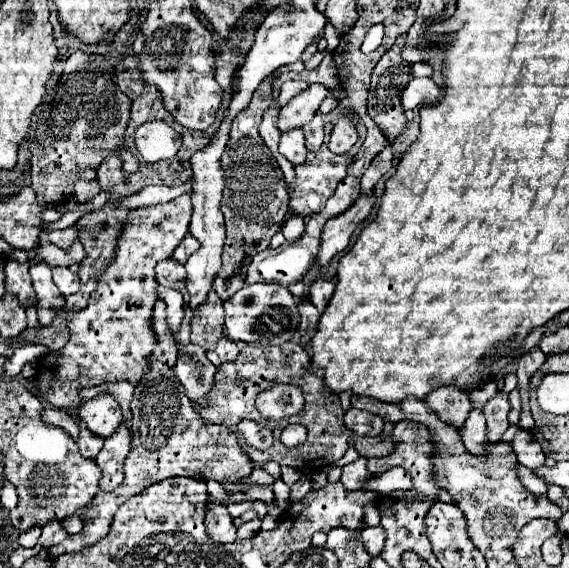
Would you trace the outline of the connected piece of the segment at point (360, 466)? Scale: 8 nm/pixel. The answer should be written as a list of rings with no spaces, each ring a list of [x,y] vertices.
[[[358,457],[356,461],[348,463],[342,467],[342,483],[346,489],[350,491],[358,491],[358,489],[364,489],[364,483],[370,479],[372,475],[368,473],[366,469],[366,459],[364,457]]]

